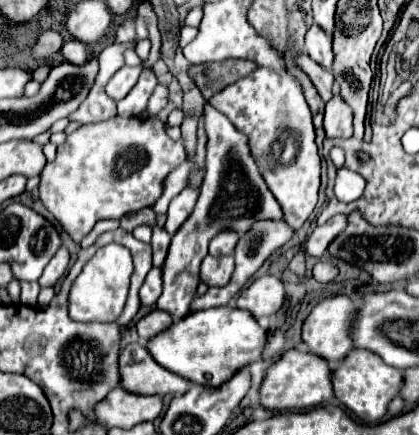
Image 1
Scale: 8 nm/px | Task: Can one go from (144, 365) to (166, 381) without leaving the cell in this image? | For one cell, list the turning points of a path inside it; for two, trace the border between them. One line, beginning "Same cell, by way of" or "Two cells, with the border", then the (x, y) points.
Same cell, by way of (158, 371)

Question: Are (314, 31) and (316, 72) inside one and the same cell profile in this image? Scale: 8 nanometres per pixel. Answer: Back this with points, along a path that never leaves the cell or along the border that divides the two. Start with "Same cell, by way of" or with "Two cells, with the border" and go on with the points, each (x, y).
Two cells, with the border (304, 50), (321, 66), (332, 71)

